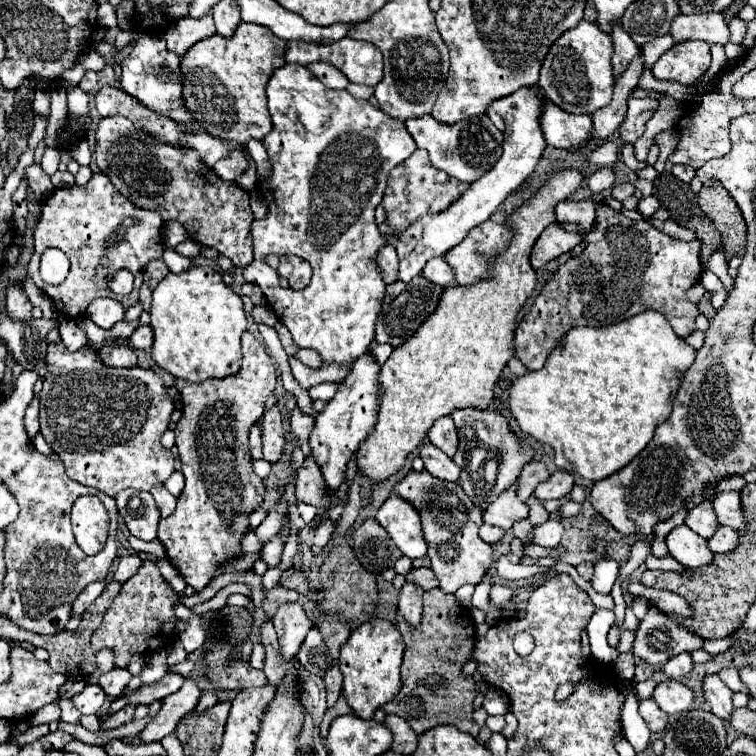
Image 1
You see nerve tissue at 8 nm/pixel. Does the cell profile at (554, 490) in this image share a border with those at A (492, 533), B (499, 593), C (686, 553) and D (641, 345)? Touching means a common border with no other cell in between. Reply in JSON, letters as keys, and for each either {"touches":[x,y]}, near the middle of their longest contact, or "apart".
{"A":"apart","B":"apart","C":"apart","D":{"touches":[564,469]}}

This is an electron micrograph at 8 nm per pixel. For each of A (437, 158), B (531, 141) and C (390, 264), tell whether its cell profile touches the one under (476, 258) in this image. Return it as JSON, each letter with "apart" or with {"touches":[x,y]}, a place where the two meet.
{"A":"apart","B":{"touches":[464,236]},"C":"apart"}

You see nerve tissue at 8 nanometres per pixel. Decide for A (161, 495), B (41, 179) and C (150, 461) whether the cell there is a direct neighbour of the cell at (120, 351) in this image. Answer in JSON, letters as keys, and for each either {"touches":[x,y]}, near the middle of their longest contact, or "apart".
{"A":"apart","B":"apart","C":{"touches":[109,365]}}

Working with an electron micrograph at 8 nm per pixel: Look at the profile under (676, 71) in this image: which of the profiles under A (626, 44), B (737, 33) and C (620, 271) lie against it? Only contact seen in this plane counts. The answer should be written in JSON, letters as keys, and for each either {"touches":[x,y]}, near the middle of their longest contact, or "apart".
{"A":"apart","B":"apart","C":"apart"}

